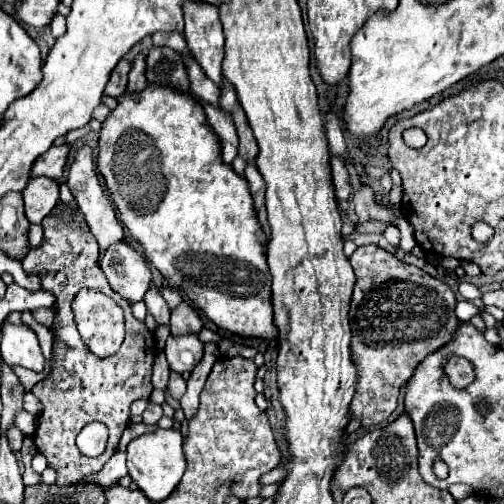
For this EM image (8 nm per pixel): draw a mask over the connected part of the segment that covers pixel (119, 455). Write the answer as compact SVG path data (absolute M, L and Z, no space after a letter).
M115 452L113 458L103 466L101 472L93 474L93 476L85 476L83 482L93 482L99 484L103 488L109 488L113 484L117 484L123 476L127 476L127 466L125 466L125 452Z

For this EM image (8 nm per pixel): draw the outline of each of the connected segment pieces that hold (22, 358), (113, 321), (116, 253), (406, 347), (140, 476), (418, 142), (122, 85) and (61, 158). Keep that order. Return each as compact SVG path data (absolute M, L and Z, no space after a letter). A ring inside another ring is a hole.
M3 324L1 356L5 364L17 364L33 372L41 372L41 366L45 364L45 356L39 348L37 334L27 324Z
M83 288L73 300L73 312L81 338L95 356L107 358L119 350L125 338L123 310L109 296Z
M127 242L113 244L107 252L103 252L99 266L111 288L131 304L141 302L145 292L151 288L151 272L145 260Z
M369 244L369 246L357 248L349 260L357 276L349 320L351 320L351 332L353 332L353 344L351 344L353 362L359 370L359 384L357 384L355 398L351 402L351 418L361 418L363 426L369 428L369 426L377 426L379 422L387 420L393 414L393 410L397 408L401 386L407 384L417 364L427 354L439 350L453 338L461 320L455 316L457 298L453 290L447 286L447 282L427 274L417 266L411 266L399 260L393 252L383 250L377 244Z
M163 430L139 436L129 442L127 446L127 466L129 476L139 486L139 490L151 500L161 502L165 500L179 484L183 472L185 472L185 452L183 452L183 438L179 430Z
M410 128L403 133L405 143L412 148L421 148L427 142L426 134L419 128Z
M121 60L121 64L117 64L117 68L113 70L113 76L109 78L109 84L105 88L105 96L119 98L125 92L129 70L131 70L131 62L129 60Z
M51 146L41 160L37 160L33 164L33 176L47 176L47 178L55 178L59 180L63 176L65 164L67 164L67 156L69 156L69 146Z

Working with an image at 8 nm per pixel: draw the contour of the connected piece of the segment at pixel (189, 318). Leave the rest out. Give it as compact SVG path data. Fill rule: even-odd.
M181 302L177 308L173 308L171 312L171 334L173 336L199 332L201 328L203 328L203 322L199 314L187 302Z

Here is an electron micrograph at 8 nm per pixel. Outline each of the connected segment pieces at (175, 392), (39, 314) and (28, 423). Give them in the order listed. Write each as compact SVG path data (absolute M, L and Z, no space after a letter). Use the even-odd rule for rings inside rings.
M171 372L171 378L169 378L169 386L167 386L167 390L169 390L169 396L171 396L171 398L181 400L181 396L185 394L185 380L183 380L183 376L177 374L177 372Z
M35 308L33 310L33 318L39 324L43 324L45 328L51 330L51 326L53 326L53 308Z
M21 410L17 412L15 416L15 426L23 432L23 434L33 434L35 432L35 426L37 426L37 418L33 414L29 414L27 410Z

